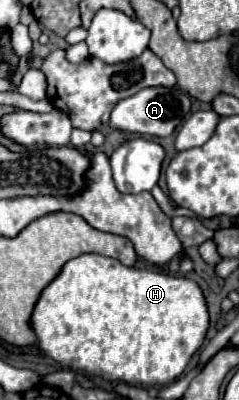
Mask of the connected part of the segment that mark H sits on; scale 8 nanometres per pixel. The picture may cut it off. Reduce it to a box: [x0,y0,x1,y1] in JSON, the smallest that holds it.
[31,254,209,384]

